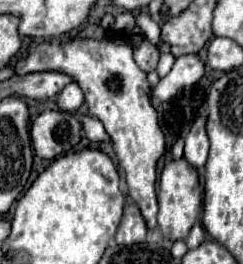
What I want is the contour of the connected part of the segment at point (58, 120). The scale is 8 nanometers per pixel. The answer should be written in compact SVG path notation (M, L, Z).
M44 110L32 120L30 138L36 154L46 160L72 150L80 142L80 120L76 114Z

